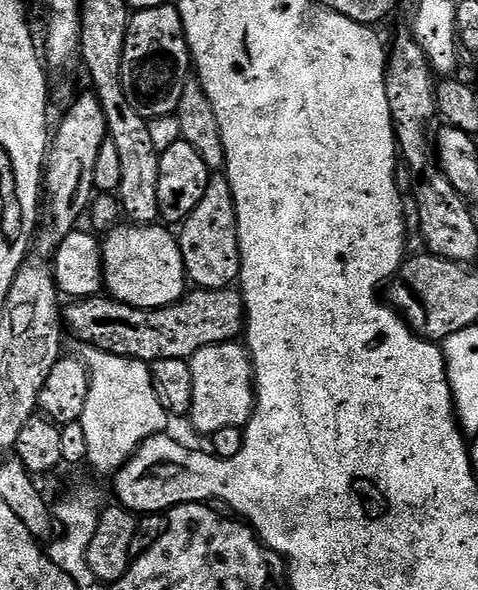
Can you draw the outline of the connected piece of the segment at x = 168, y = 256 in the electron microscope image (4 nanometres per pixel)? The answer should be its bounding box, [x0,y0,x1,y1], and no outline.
[101,222,188,308]

